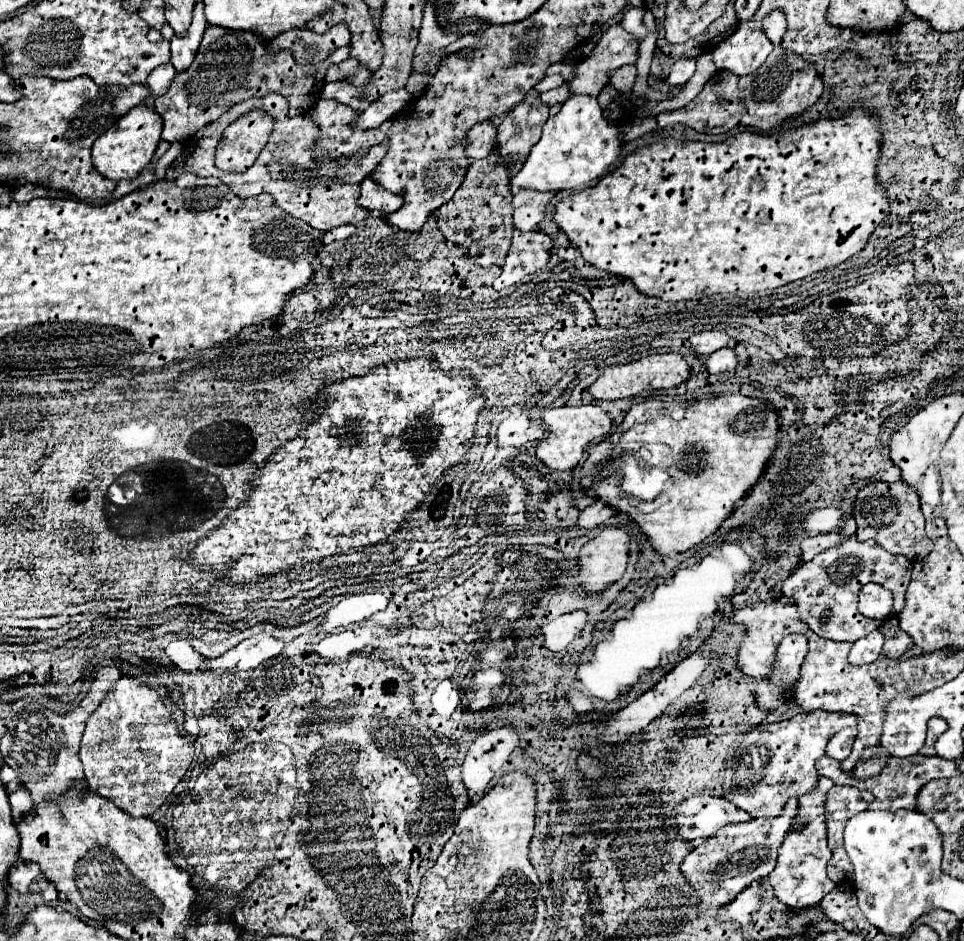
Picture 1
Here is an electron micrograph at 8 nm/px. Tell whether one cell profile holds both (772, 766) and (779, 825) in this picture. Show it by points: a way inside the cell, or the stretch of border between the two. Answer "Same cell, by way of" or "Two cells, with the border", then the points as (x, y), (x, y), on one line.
Two cells, with the border (752, 819), (760, 817), (778, 816), (783, 811), (783, 808), (785, 807), (785, 804), (789, 801), (789, 798), (792, 798), (793, 796), (798, 797)

